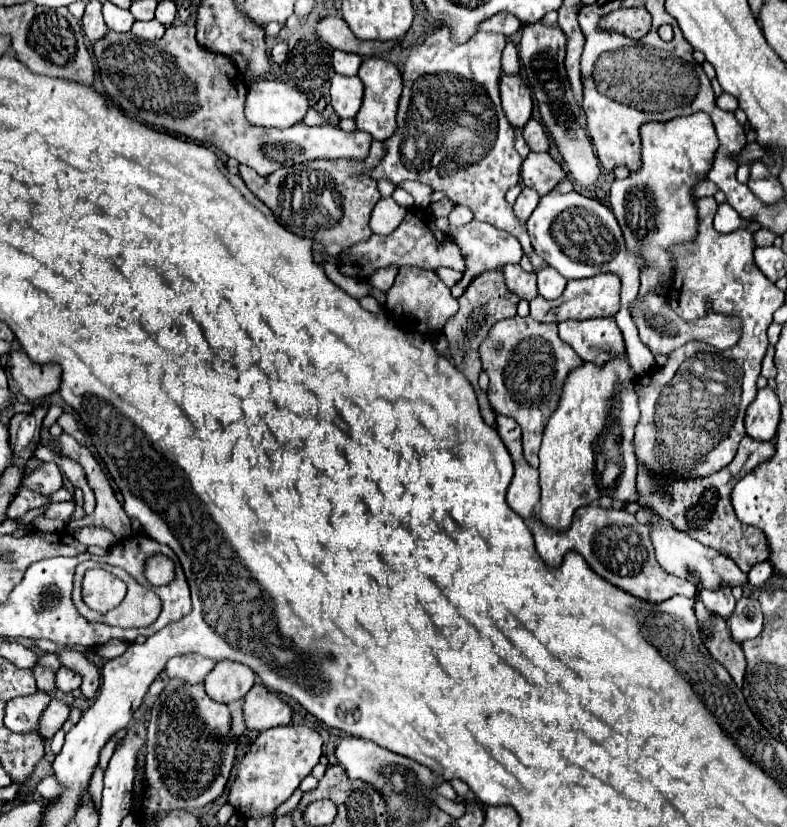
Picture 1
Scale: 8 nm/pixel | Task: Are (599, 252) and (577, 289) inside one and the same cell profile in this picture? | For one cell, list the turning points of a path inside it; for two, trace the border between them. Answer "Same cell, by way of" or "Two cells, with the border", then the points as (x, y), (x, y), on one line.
Two cells, with the border (567, 281), (590, 279), (592, 276), (605, 273), (619, 276), (621, 280), (621, 304), (619, 311), (614, 317)

